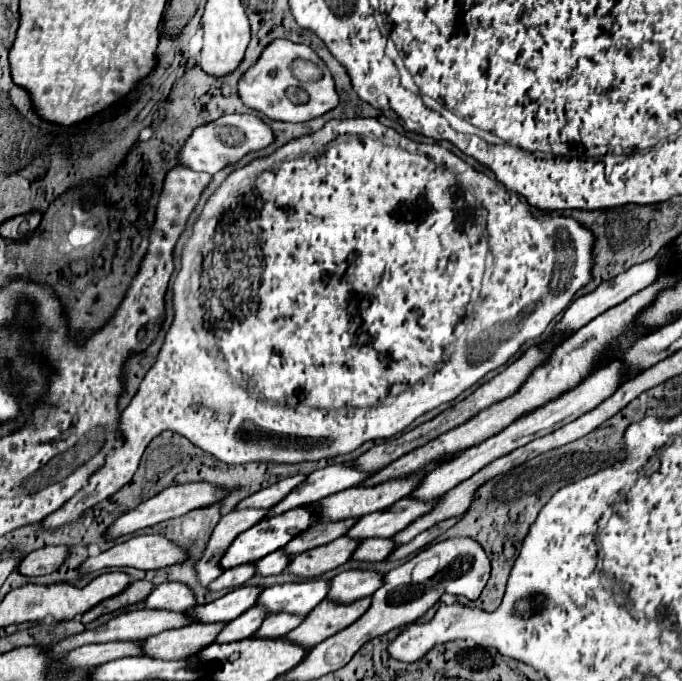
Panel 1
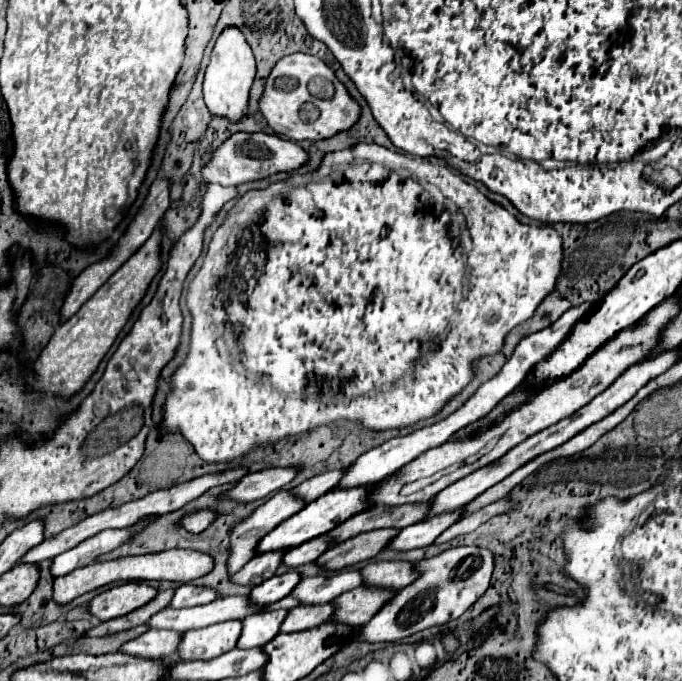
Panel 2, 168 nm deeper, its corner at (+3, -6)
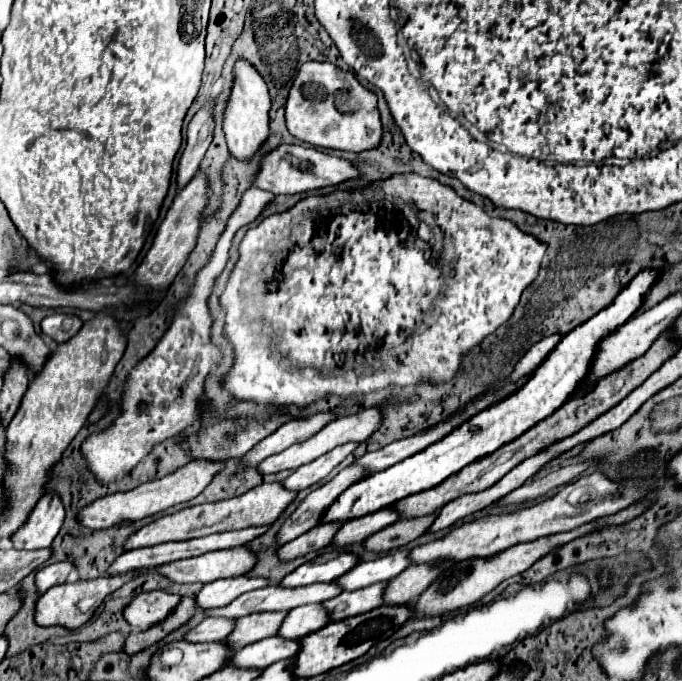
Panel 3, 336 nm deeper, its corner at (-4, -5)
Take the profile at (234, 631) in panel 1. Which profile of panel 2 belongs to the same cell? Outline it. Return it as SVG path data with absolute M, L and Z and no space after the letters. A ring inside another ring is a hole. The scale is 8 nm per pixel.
M267 610L267 612L257 612L247 618L243 618L243 630L237 640L237 648L259 648L269 638L273 638L279 632L281 618L285 618L287 610Z

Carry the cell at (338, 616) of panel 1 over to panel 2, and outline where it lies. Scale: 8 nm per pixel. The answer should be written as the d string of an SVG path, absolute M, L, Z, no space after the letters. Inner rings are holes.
M355 588L339 598L335 598L333 604L333 614L329 616L327 622L341 624L341 626L351 626L351 628L361 628L377 610L393 596L395 592L389 590L379 590L379 588Z

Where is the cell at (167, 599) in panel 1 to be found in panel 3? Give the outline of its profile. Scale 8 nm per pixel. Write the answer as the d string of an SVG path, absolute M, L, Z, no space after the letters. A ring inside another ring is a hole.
M234 577L234 579L224 579L224 581L214 581L204 585L202 593L196 597L198 607L202 609L218 609L218 607L226 607L228 603L232 603L236 597L240 597L242 593L266 587L268 579L264 577Z

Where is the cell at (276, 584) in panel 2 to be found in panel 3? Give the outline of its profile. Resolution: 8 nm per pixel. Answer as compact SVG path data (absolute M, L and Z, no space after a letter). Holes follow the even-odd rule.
M330 549L320 553L318 557L306 561L296 571L282 579L284 587L304 587L312 583L330 583L354 569L360 563L360 557L354 553L346 553L342 549Z

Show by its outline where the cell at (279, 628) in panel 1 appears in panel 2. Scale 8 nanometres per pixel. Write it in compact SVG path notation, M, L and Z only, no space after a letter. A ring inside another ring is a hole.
M325 604L325 606L295 606L287 612L287 616L281 624L281 632L291 634L291 632L303 632L303 630L309 630L309 628L317 628L323 622L327 622L331 612L333 612L331 604Z

